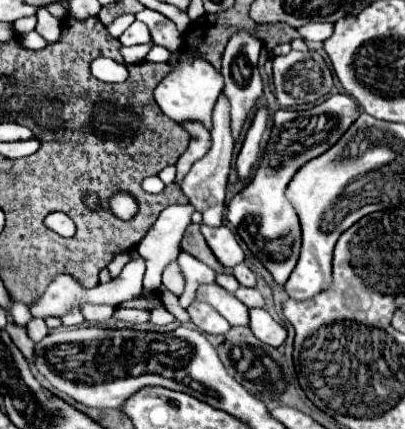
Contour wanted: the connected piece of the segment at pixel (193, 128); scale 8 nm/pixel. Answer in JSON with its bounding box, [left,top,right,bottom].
[176,121,210,187]

